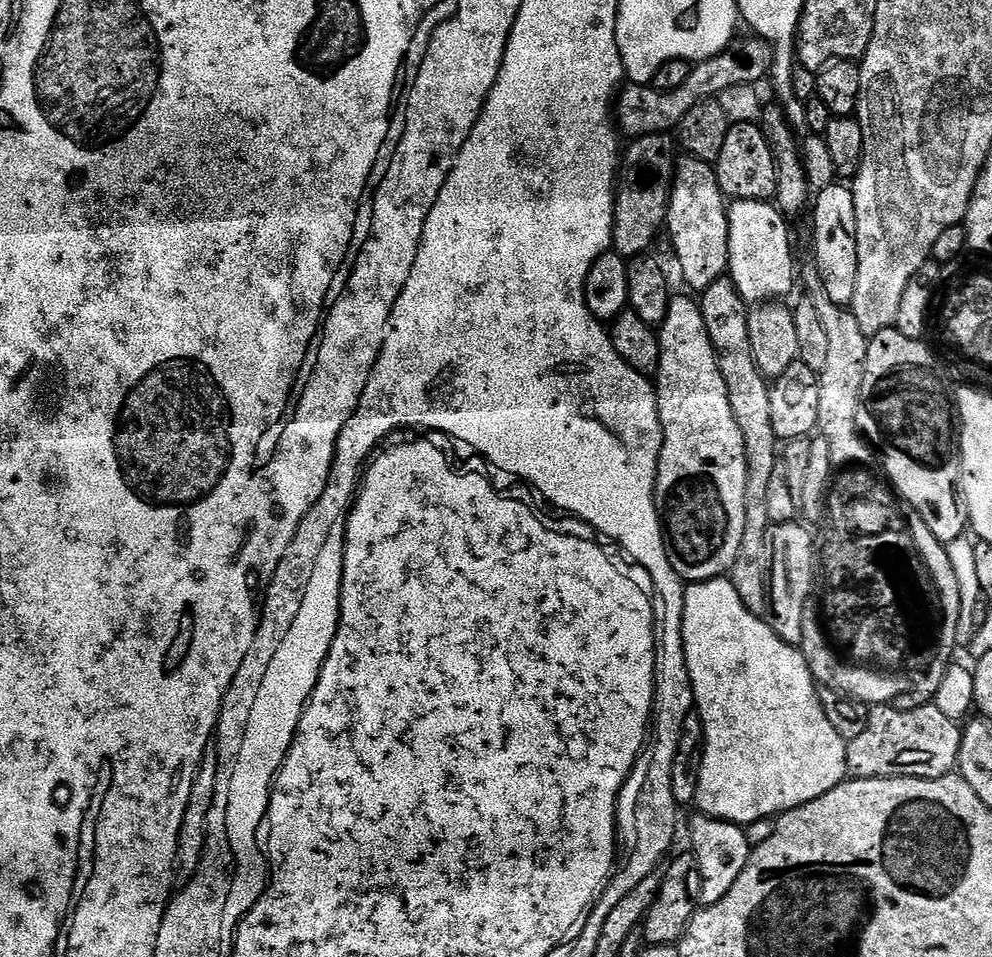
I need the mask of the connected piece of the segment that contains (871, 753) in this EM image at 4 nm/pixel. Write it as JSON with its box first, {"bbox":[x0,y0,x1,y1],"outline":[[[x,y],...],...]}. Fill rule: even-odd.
{"bbox":[847,703,961,782],"outline":[[[935,703],[914,710],[873,707],[868,714],[866,730],[862,730],[858,738],[847,741],[848,776],[856,782],[891,776],[913,776],[934,782],[943,776],[951,776],[960,762],[961,735],[961,725],[946,718]]]}

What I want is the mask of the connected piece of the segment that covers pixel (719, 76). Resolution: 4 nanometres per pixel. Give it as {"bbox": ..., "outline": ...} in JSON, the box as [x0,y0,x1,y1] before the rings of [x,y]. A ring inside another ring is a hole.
{"bbox":[616,35,772,138],"outline":[[[747,35],[733,40],[731,46],[721,53],[709,55],[708,59],[699,61],[693,67],[690,78],[686,78],[686,82],[678,86],[678,90],[659,92],[650,86],[629,83],[628,88],[622,89],[616,100],[616,120],[620,123],[621,130],[628,138],[655,132],[671,133],[680,125],[682,118],[686,118],[686,114],[690,114],[690,110],[698,106],[700,100],[716,97],[726,113],[729,125],[757,123],[764,115],[766,101],[760,97],[759,90],[752,84],[769,75],[772,53],[769,45],[759,36]]]}

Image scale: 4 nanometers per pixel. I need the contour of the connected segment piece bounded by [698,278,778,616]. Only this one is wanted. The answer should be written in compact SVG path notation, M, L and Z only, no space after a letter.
M722 278L714 282L699 297L702 322L706 322L706 330L710 334L710 342L714 346L718 358L718 366L722 370L722 382L726 382L726 394L730 398L730 406L734 416L738 418L738 426L742 430L742 438L746 446L746 534L742 534L742 546L738 550L738 558L734 562L730 579L738 590L742 602L756 616L764 616L770 608L770 581L772 579L772 550L770 547L770 529L773 525L770 509L766 506L769 493L770 477L774 475L774 466L778 462L778 441L774 430L774 418L770 418L770 381L758 370L758 362L754 362L754 350L750 350L750 326L748 325L749 305L738 294L731 279Z

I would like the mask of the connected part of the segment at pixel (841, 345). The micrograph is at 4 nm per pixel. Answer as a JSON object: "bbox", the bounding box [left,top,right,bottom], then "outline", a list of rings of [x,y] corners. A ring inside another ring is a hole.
{"bbox":[802,266,874,465],"outline":[[[808,266],[805,272],[803,269],[802,284],[808,287],[807,295],[815,298],[818,318],[822,318],[822,327],[826,330],[826,342],[828,342],[826,367],[818,374],[820,377],[819,435],[830,442],[833,465],[867,465],[864,463],[871,458],[872,452],[874,456],[874,448],[858,426],[858,406],[862,398],[862,378],[866,374],[866,354],[870,337],[862,334],[862,326],[858,326],[858,318],[854,318],[851,310],[830,302],[828,296],[821,294],[820,275],[815,266]]]}

